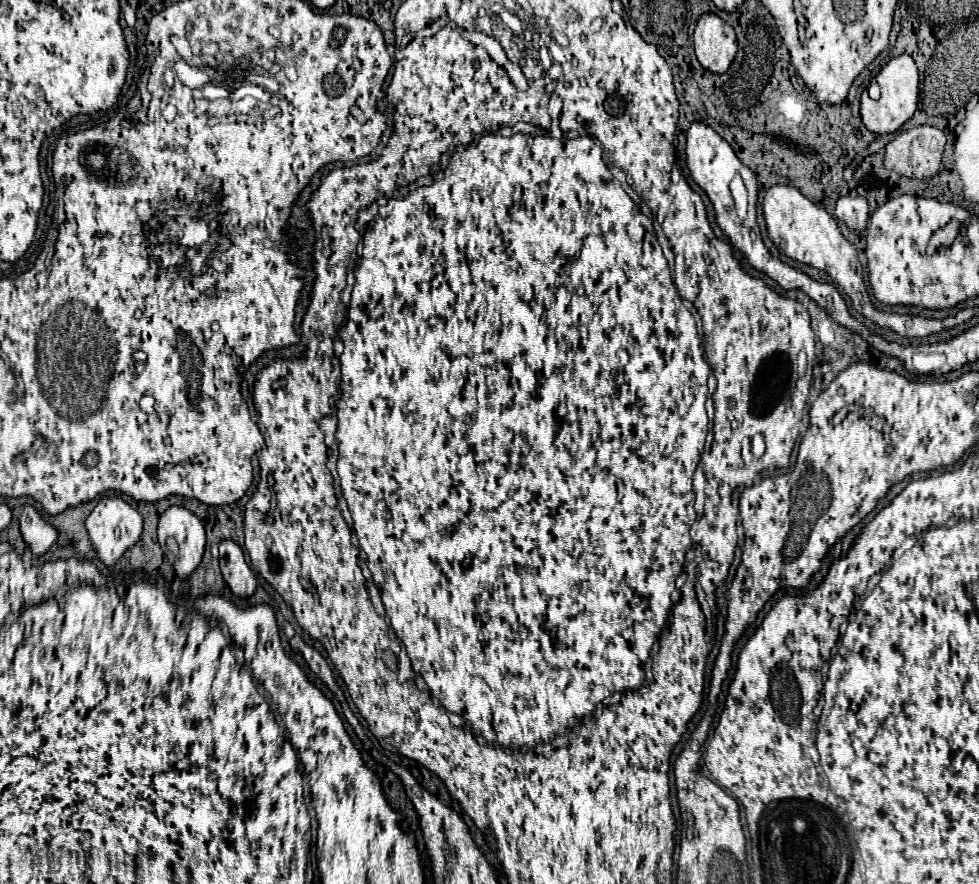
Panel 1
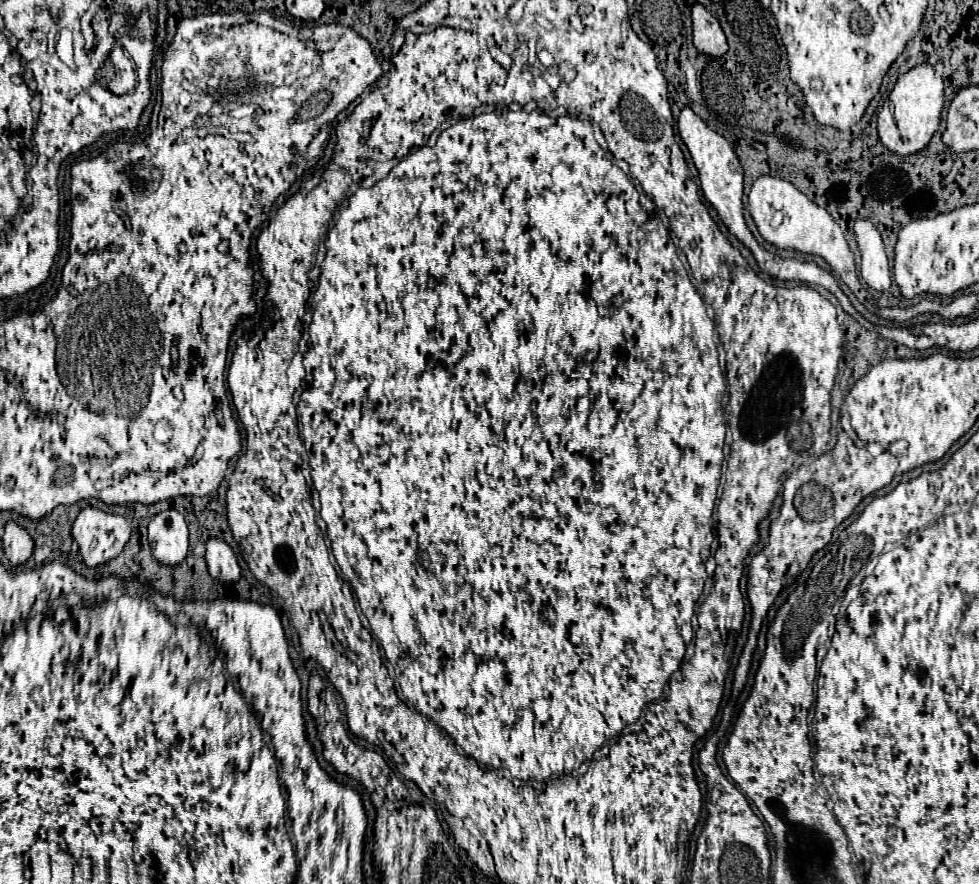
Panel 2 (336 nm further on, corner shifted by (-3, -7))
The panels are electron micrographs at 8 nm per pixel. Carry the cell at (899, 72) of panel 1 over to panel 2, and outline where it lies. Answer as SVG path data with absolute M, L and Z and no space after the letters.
M918 65L910 69L896 81L888 101L878 113L880 141L892 153L898 153L898 155L912 155L912 153L922 151L940 127L942 107L944 107L944 81L940 75L936 75L934 67Z

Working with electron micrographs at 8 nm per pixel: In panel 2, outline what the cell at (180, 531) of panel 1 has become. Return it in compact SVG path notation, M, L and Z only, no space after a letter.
M176 509L158 513L148 525L152 555L164 565L178 565L188 553L188 527Z

